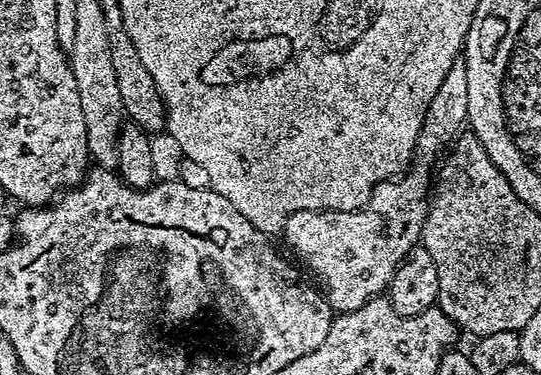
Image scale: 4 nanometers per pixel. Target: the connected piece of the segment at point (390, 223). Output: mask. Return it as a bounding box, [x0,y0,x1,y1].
[283,59,468,313]

